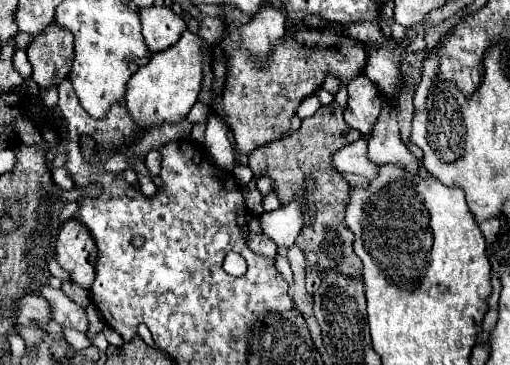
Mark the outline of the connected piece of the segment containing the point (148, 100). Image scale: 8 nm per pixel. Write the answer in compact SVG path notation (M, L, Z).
M185 30L177 44L153 54L151 60L129 78L125 90L125 106L129 108L129 114L137 128L147 130L153 126L161 126L165 122L179 122L191 110L191 106L197 102L203 78L201 62L205 58L201 56L199 48L201 44L197 36Z

